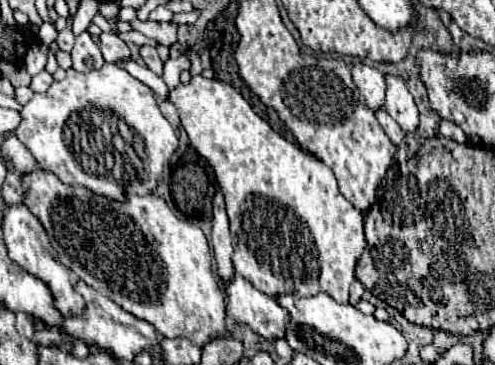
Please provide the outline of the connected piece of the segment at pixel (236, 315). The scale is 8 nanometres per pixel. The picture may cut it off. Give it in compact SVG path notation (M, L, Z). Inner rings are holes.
M235 277L225 287L227 293L227 329L229 333L245 323L267 341L283 339L287 335L289 313L269 297L255 289L247 279Z

